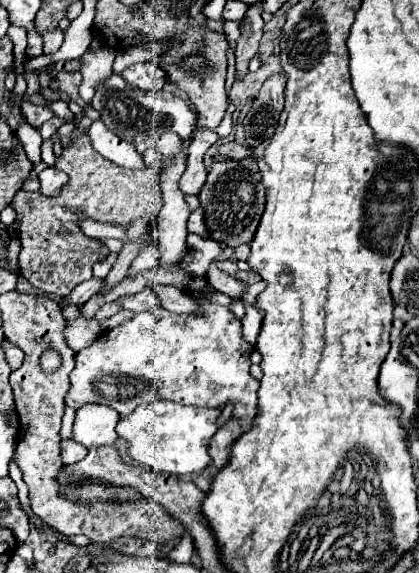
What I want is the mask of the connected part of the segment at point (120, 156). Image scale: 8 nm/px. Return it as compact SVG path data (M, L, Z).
M100 120L92 122L88 136L92 140L92 146L106 160L112 160L124 168L142 168L144 166L142 154L136 152L134 144L130 140L120 138L120 136L112 136L110 130L104 126L104 122L100 122Z

